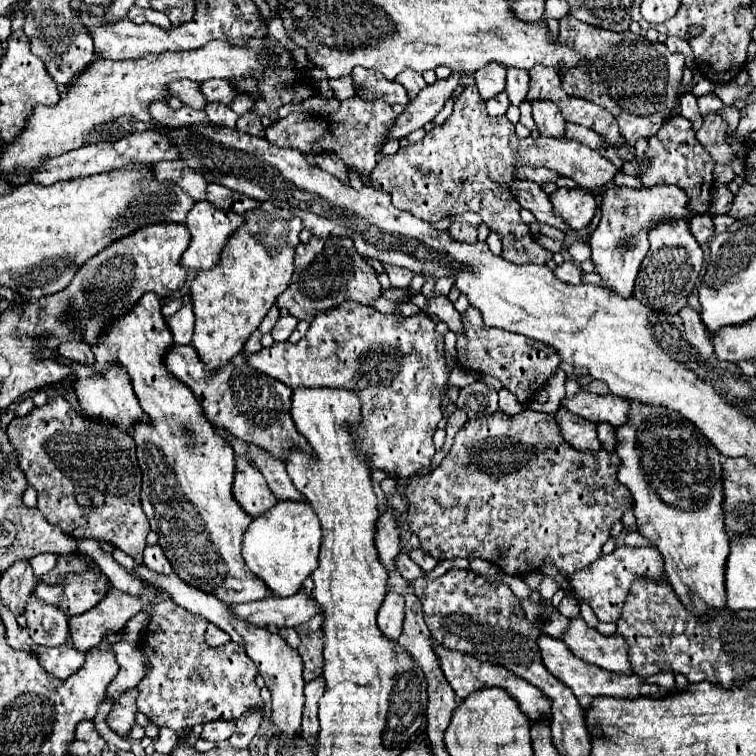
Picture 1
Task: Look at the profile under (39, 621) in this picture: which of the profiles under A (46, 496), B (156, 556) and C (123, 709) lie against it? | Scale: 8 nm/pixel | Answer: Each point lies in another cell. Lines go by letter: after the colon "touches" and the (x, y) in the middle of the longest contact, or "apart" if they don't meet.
A: apart
B: apart
C: apart

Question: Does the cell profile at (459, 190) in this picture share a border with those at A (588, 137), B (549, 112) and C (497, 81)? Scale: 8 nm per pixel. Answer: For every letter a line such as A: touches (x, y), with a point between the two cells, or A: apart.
A: touches (582, 143)
B: touches (553, 137)
C: touches (478, 93)

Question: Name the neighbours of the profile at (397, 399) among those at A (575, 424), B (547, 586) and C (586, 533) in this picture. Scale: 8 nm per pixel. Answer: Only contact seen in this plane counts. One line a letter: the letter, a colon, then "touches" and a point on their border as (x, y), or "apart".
A: apart
B: apart
C: touches (415, 473)

